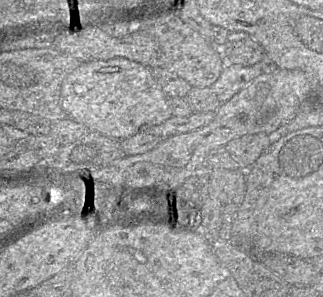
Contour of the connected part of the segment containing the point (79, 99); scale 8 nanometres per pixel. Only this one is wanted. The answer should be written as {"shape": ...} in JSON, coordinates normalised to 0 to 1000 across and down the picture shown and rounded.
{"shape":[[[384,192],[254,209],[204,256],[189,286],[186,350],[207,391],[254,414],[279,441],[359,471],[387,471],[437,434],[492,421],[533,394],[520,327],[486,279],[464,226]]]}

